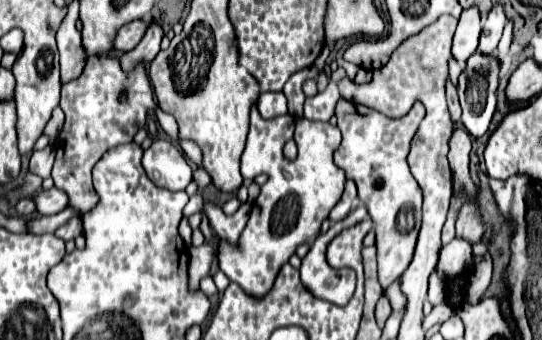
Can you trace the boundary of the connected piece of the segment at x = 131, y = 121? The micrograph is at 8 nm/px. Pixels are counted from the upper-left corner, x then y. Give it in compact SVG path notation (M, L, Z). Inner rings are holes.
M93 55L93 59L87 59L83 73L63 85L61 107L65 111L65 125L55 141L51 177L55 181L55 187L67 193L69 207L83 215L97 203L95 189L91 185L93 165L105 151L133 141L135 133L145 127L147 109L155 107L153 89L145 73L145 65L139 63L133 71L123 71L119 57Z

